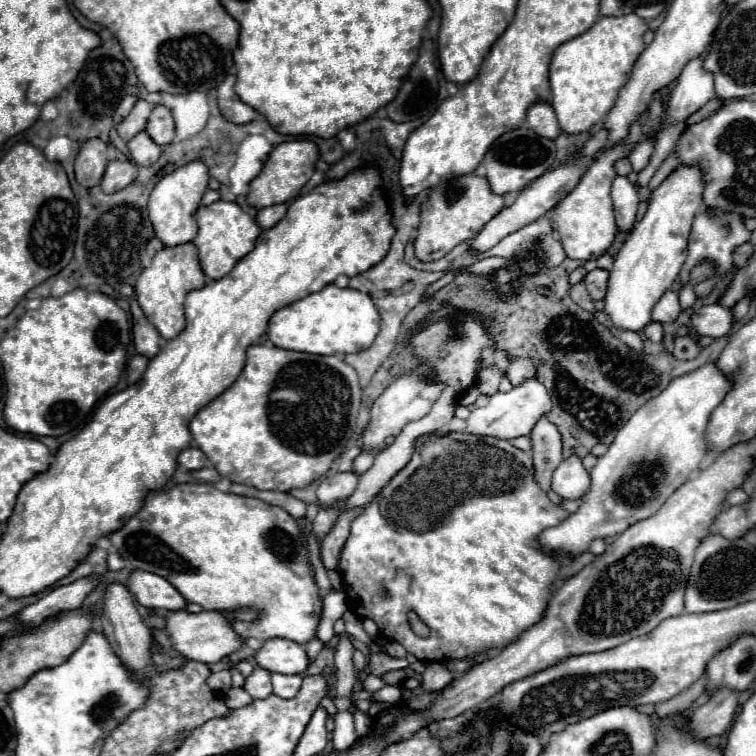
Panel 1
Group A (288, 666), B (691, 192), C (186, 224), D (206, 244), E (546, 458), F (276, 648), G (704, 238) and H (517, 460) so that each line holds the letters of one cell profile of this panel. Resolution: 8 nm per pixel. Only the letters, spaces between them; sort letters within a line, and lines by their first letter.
A F
B
C
D
E
G
H

